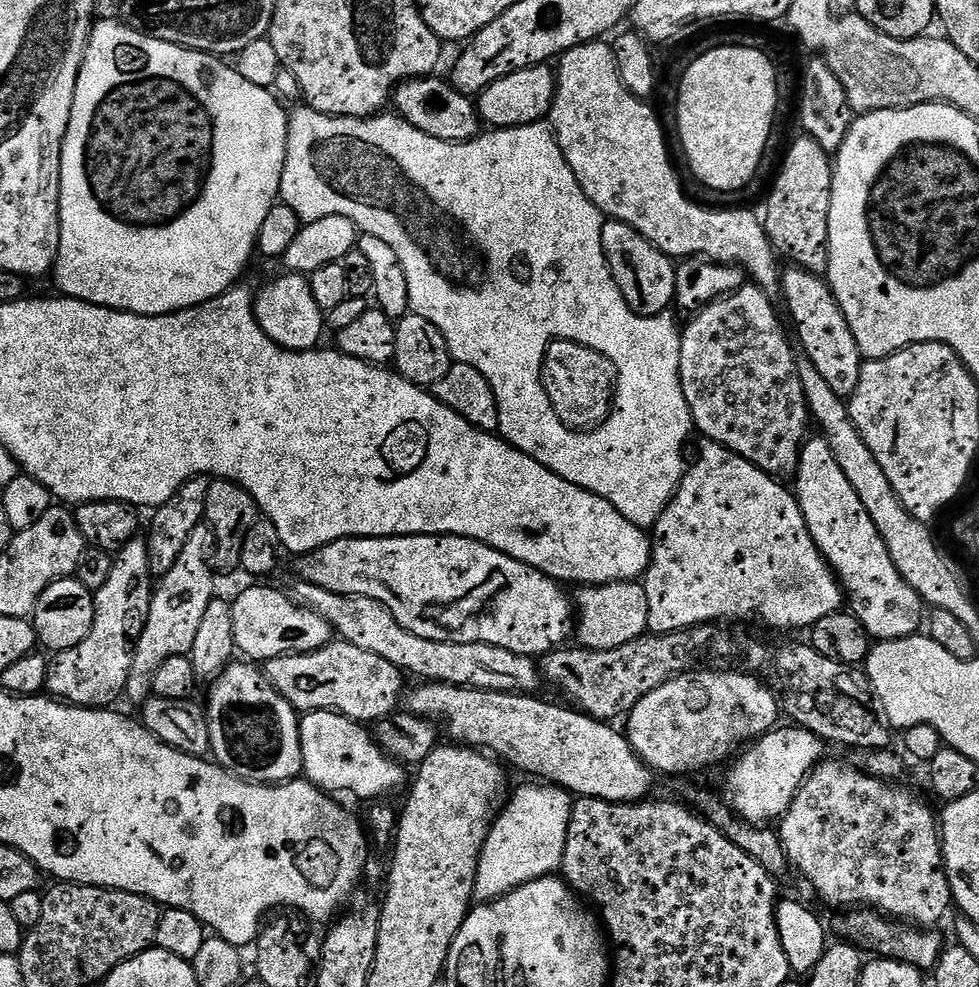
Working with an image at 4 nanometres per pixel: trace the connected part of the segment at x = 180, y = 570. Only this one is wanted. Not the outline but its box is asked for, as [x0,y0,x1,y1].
[124,522,218,706]

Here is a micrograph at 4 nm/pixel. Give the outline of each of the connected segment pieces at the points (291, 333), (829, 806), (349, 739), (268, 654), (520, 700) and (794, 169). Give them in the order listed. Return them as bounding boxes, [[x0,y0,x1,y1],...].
[[254,274,326,352],[778,759,954,926],[300,712,405,800],[231,588,334,662],[406,682,654,804],[762,134,834,276]]

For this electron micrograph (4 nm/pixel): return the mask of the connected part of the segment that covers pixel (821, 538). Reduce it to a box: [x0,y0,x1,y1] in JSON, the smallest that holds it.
[794,438,926,641]

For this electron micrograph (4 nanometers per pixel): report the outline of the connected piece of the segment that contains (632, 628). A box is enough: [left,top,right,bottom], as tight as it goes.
[574,580,648,652]

